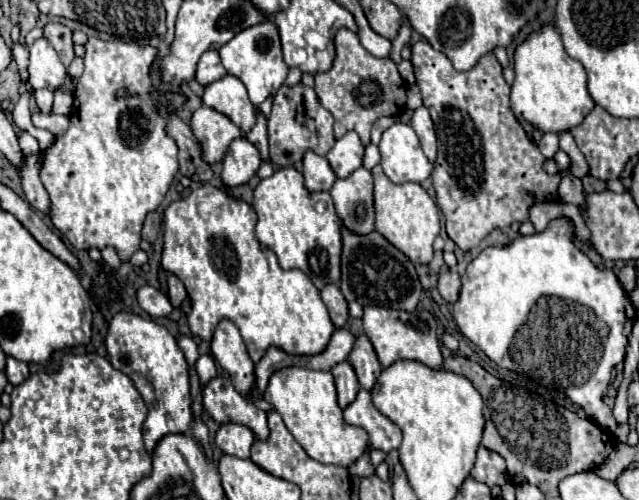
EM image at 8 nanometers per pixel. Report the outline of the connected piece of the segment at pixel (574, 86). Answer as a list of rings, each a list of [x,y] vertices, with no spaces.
[[[542,24],[540,30],[528,34],[528,38],[514,50],[514,84],[510,94],[510,106],[518,120],[524,120],[524,128],[538,128],[540,132],[562,132],[580,124],[592,110],[594,100],[586,90],[584,66],[570,58],[562,46],[560,34],[552,24]]]

